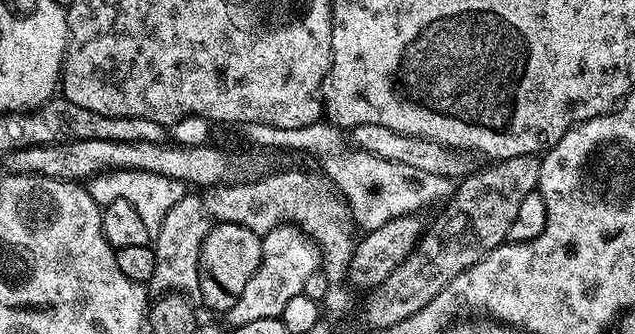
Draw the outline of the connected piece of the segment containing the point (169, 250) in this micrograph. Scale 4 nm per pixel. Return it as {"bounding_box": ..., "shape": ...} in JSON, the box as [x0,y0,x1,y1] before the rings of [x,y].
{"bounding_box":[150,193,210,305],"shape":[[[185,193],[182,201],[166,213],[166,221],[162,221],[162,229],[154,237],[154,277],[150,284],[151,290],[157,296],[163,297],[169,293],[179,293],[196,305],[200,297],[200,250],[202,241],[208,236],[210,216],[204,208],[204,200],[199,194]]]}

